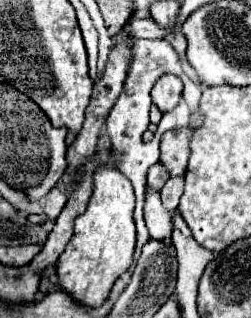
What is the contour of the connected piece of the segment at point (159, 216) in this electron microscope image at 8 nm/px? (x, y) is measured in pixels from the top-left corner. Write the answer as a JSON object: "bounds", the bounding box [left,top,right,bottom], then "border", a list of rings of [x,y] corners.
{"bounds":[145,187,171,241],"border":[[[147,187],[145,191],[145,223],[153,239],[171,241],[171,211],[163,207],[159,191]]]}

